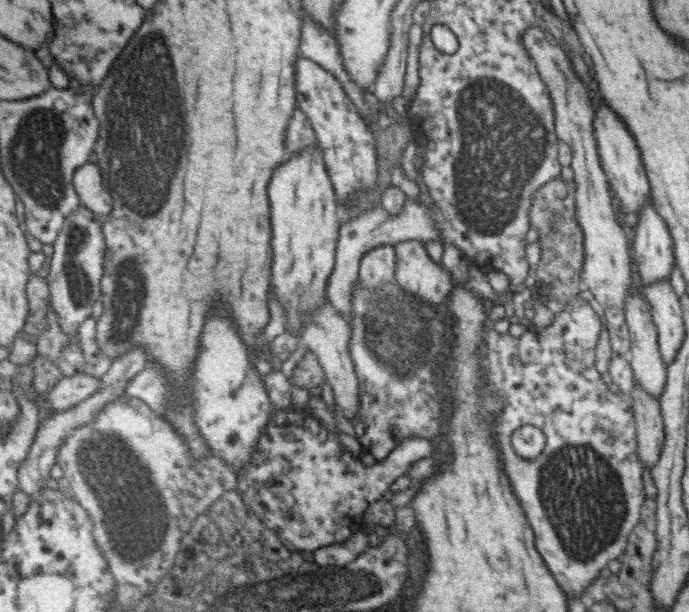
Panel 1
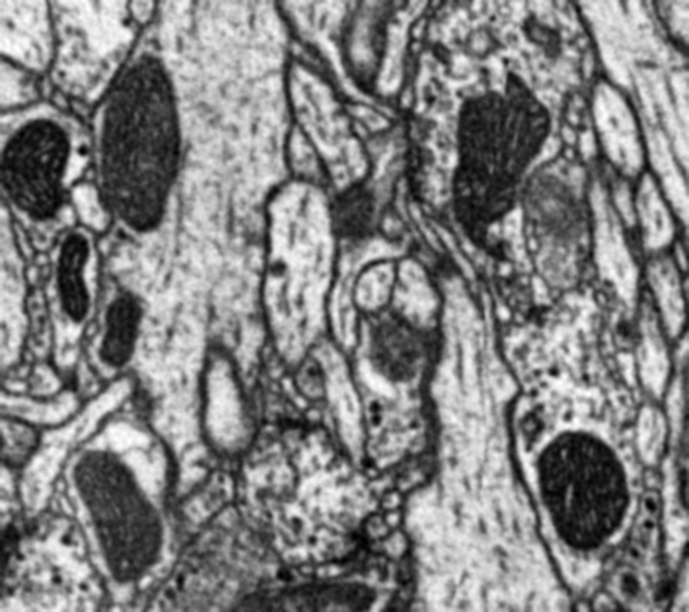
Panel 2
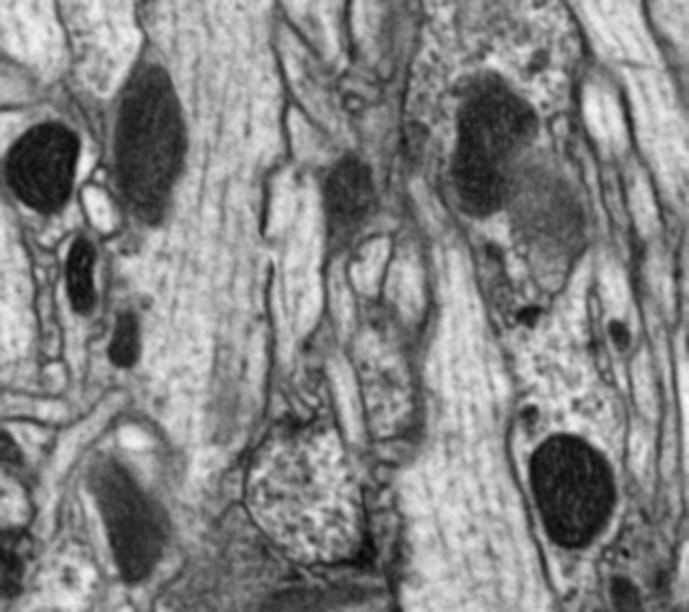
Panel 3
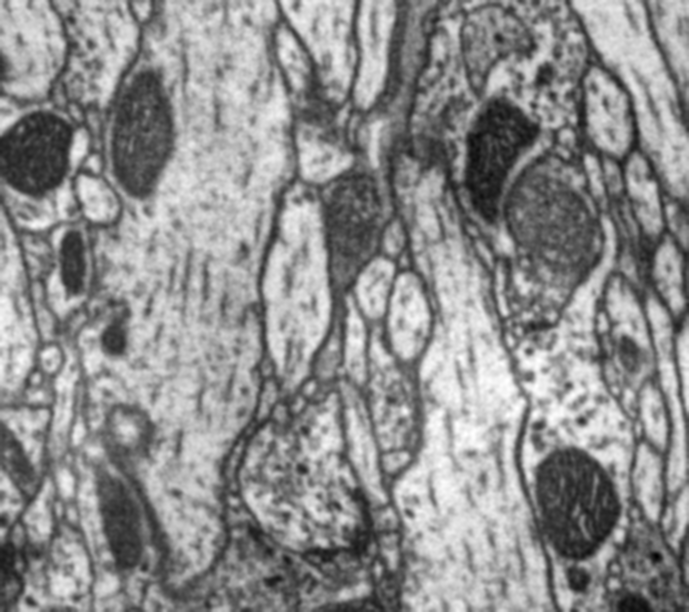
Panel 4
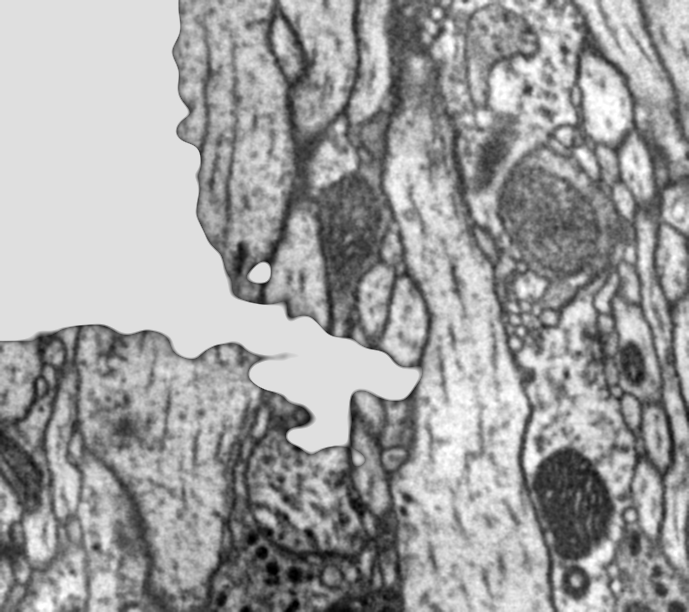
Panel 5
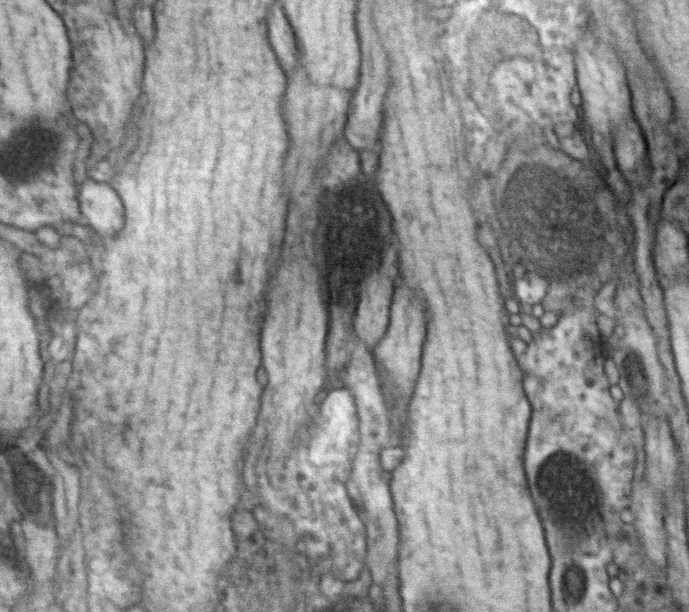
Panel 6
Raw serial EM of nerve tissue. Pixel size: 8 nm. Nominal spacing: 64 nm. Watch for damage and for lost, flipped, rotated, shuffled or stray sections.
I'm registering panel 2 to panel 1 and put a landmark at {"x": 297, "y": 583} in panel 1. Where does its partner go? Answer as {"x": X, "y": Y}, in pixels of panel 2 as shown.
{"x": 295, "y": 597}

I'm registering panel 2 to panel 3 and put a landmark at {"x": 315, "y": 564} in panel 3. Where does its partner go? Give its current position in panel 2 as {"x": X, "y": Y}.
{"x": 306, "y": 565}

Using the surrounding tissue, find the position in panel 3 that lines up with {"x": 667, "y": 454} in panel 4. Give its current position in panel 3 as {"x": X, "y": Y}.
{"x": 660, "y": 441}

